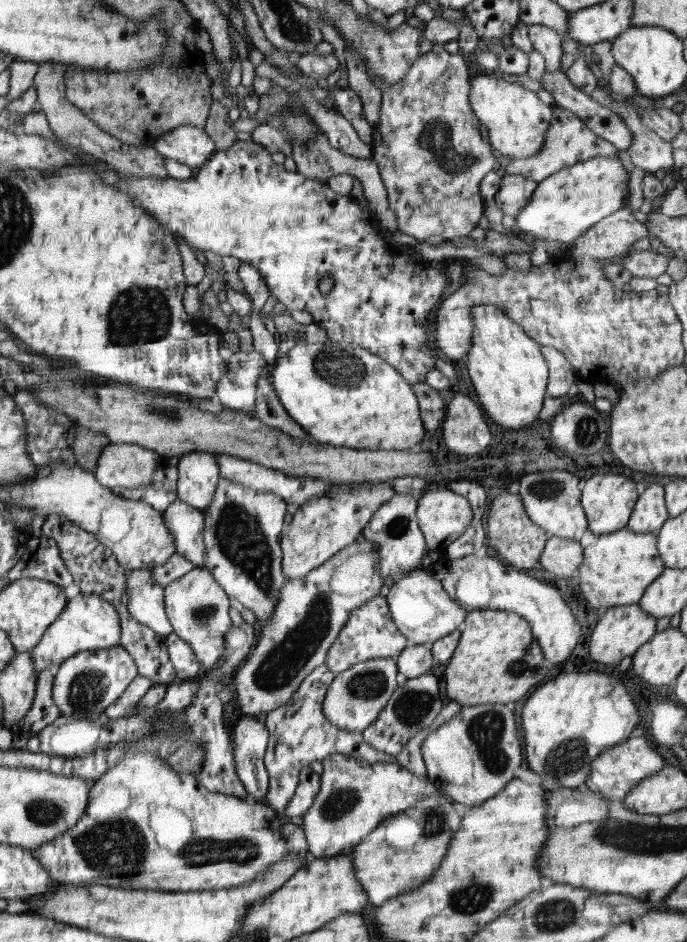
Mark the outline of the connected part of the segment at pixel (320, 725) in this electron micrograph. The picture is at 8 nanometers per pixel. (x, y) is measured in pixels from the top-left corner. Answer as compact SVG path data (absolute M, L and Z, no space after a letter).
M325 664L317 666L303 680L294 696L285 706L266 715L265 726L270 732L270 744L264 755L267 773L270 775L270 789L266 804L282 816L286 805L294 796L299 783L299 776L304 767L312 762L323 762L331 754L348 754L358 756L368 762L394 762L394 755L378 751L364 740L363 733L347 733L334 726L323 713L326 691L336 673L327 669Z

